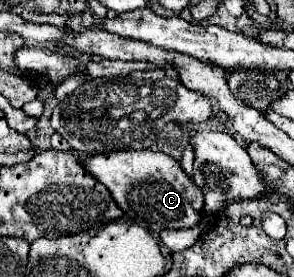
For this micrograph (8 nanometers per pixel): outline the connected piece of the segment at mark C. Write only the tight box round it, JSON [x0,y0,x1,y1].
[83,151,203,233]

